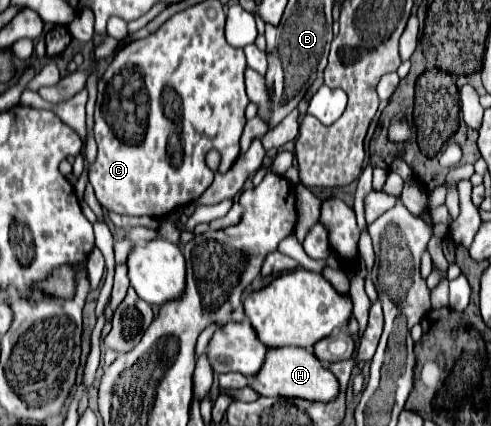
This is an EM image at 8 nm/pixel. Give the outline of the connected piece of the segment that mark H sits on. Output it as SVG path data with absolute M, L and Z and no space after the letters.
M269 347L265 365L253 375L251 389L263 397L301 397L311 401L331 401L339 393L339 383L331 371L307 349L301 347Z

